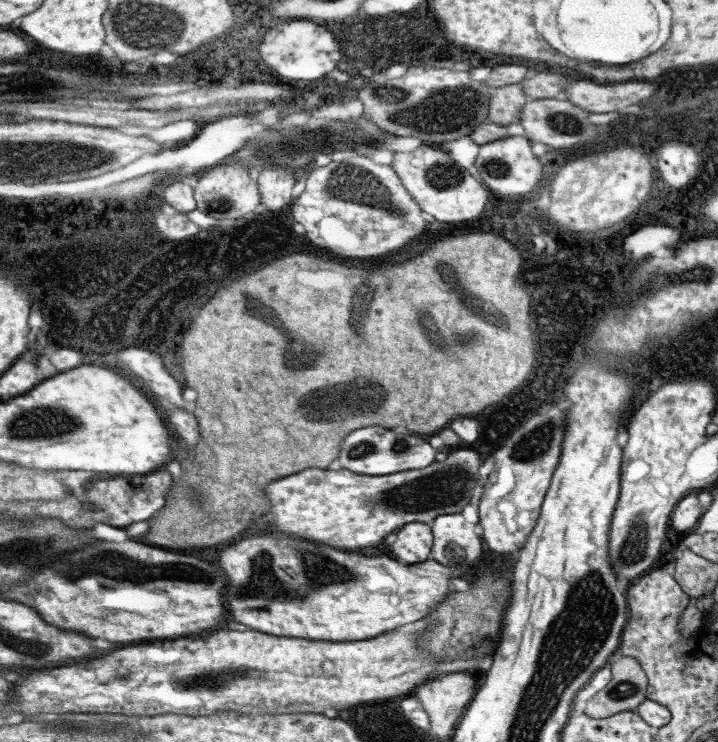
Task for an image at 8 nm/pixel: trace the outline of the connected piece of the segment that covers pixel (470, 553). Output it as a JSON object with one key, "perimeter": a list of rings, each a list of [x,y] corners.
{"perimeter":[[[453,513],[434,517],[429,525],[432,532],[432,545],[428,554],[429,560],[435,560],[443,566],[461,564],[463,558],[467,562],[479,560],[479,556],[481,556],[481,539],[477,524],[465,521],[461,513]]]}

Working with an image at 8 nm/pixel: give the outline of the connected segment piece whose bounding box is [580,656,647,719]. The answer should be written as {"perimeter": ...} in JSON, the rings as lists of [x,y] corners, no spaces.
{"perimeter":[[[620,656],[617,662],[610,664],[610,673],[609,682],[599,692],[586,700],[580,712],[591,718],[602,719],[618,712],[633,711],[640,702],[646,699],[647,679],[643,669],[635,659],[630,656]]]}

